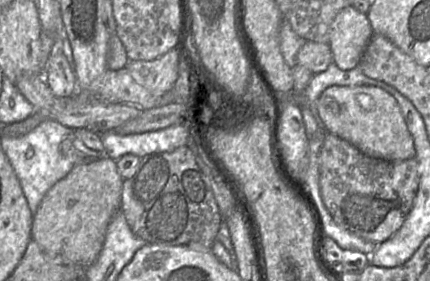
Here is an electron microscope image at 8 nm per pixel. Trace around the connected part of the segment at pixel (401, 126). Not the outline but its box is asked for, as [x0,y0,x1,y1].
[316,86,414,161]

